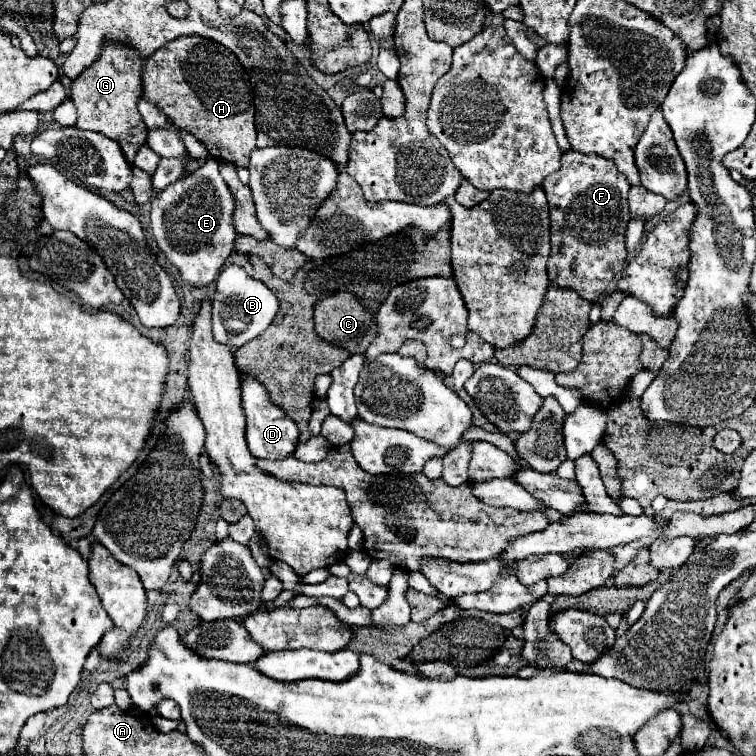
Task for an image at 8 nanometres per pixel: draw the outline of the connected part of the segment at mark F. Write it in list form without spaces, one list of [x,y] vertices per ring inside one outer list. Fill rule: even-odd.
[[[569,149],[561,157],[561,169],[551,173],[543,181],[543,187],[551,213],[549,281],[577,291],[587,301],[597,301],[627,259],[625,231],[631,219],[627,203],[631,185],[611,159],[581,155]]]

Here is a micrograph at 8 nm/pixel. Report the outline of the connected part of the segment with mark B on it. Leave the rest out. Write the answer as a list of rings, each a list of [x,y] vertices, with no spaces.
[[[229,265],[221,275],[217,277],[217,293],[213,299],[213,335],[215,341],[227,345],[231,351],[237,351],[243,347],[243,343],[257,337],[261,331],[265,331],[273,317],[277,315],[279,301],[275,293],[261,281],[251,279],[243,267]]]

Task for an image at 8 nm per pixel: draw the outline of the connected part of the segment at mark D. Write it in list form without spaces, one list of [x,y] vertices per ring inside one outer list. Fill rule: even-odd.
[[[241,373],[239,381],[241,381],[241,407],[247,417],[247,445],[251,455],[257,459],[271,459],[271,461],[289,457],[299,443],[297,425],[275,403],[271,403],[269,393],[265,393],[265,387],[257,379],[251,379],[249,375]]]

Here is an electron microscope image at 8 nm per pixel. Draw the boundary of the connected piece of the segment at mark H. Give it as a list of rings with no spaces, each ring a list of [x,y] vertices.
[[[197,35],[177,37],[147,59],[141,81],[143,97],[155,103],[175,127],[201,139],[219,161],[249,167],[257,133],[253,89],[243,65],[227,47]]]

